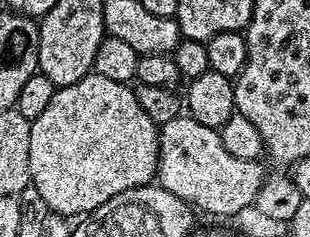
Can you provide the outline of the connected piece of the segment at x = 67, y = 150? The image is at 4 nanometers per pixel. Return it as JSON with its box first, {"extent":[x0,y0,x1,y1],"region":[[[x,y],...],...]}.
{"extent":[30,74,160,217],"region":[[[98,74],[82,77],[74,85],[56,88],[50,106],[31,120],[30,177],[31,186],[42,193],[49,212],[65,217],[83,217],[98,209],[110,197],[126,193],[126,189],[149,186],[160,169],[160,132],[158,125],[146,117],[146,109],[138,105],[135,90],[127,83],[110,81]]]}

